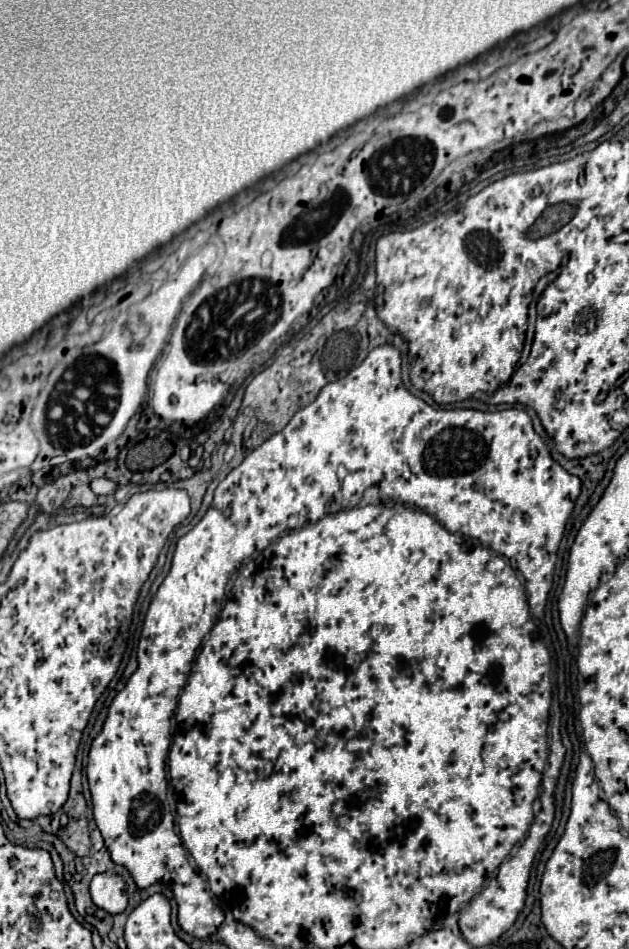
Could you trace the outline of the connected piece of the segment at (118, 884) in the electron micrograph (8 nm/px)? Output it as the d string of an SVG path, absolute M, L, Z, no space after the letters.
M95 874L91 880L91 898L101 910L119 914L127 908L127 884L119 874Z

